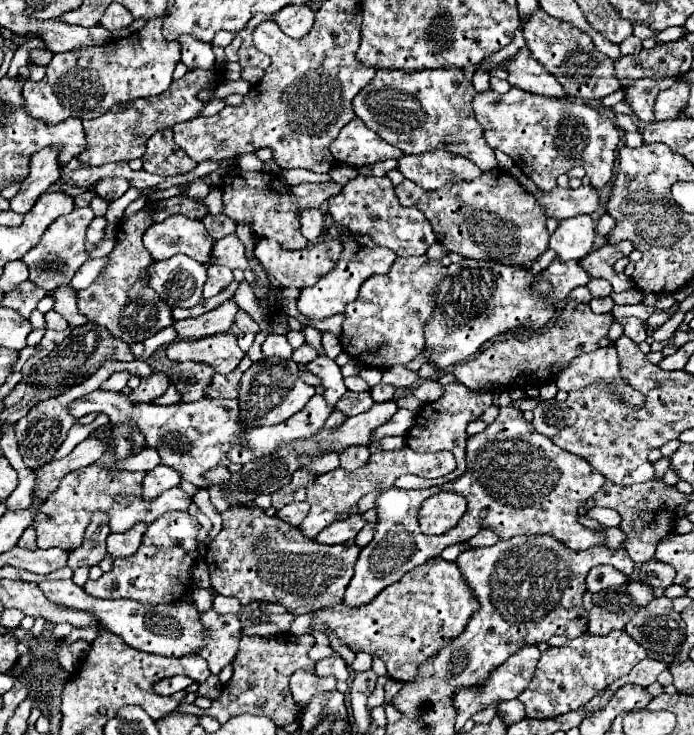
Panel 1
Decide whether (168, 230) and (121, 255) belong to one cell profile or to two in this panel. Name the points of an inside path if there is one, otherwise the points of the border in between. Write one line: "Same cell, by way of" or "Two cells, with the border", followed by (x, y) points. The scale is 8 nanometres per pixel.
Two cells, with the border (153, 223), (144, 232), (142, 242), (155, 261)

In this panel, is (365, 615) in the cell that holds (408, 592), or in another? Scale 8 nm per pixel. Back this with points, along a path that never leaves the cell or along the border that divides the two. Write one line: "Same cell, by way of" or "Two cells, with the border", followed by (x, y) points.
Same cell, by way of (388, 608)

